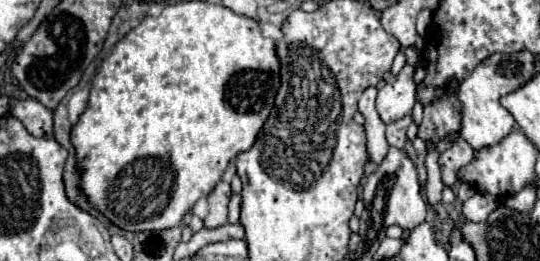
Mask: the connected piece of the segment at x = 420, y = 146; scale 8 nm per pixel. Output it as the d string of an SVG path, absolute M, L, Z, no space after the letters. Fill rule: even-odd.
M418 136L412 141L412 145L417 152L416 168L421 187L424 187L427 180L427 173L424 161L427 155L426 143Z

